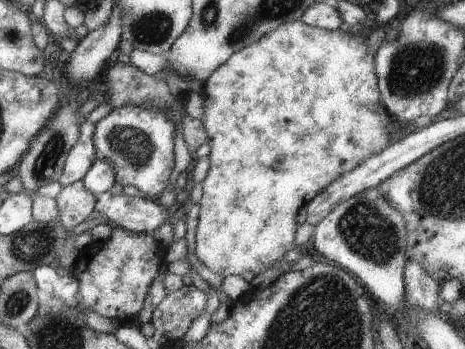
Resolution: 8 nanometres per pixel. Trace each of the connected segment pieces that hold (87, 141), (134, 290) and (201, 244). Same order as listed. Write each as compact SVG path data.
M82 122L80 124L79 142L73 148L71 154L67 156L63 174L58 180L62 188L84 179L87 172L91 170L91 166L98 160L95 130L97 130L97 123Z
M115 227L109 240L99 244L91 242L80 250L73 267L73 274L79 280L75 307L83 314L85 310L93 310L110 320L115 318L120 324L133 322L159 264L164 264L165 252L166 247L153 240L149 233L137 234Z
M297 20L289 24L281 24L279 28L267 32L265 36L257 40L255 44L249 44L235 52L221 66L217 66L208 80L202 85L201 96L203 97L203 116L200 122L205 124L205 136L207 144L211 149L207 160L209 170L201 182L203 194L199 204L199 216L197 216L197 230L195 234L195 258L205 265L212 272L222 277L241 276L244 271L250 271L254 275L262 273L265 268L269 268L282 258L283 254L291 248L295 248L293 242L295 232L295 212L309 203L323 188L332 184L337 176L353 170L368 158L387 148L389 144L404 138L406 134L399 132L399 124L389 118L389 113L379 104L379 90L377 88L377 78L375 65L373 64L374 52L366 42L367 31L360 29L360 34L345 34L340 29L325 30L321 28L305 25Z

